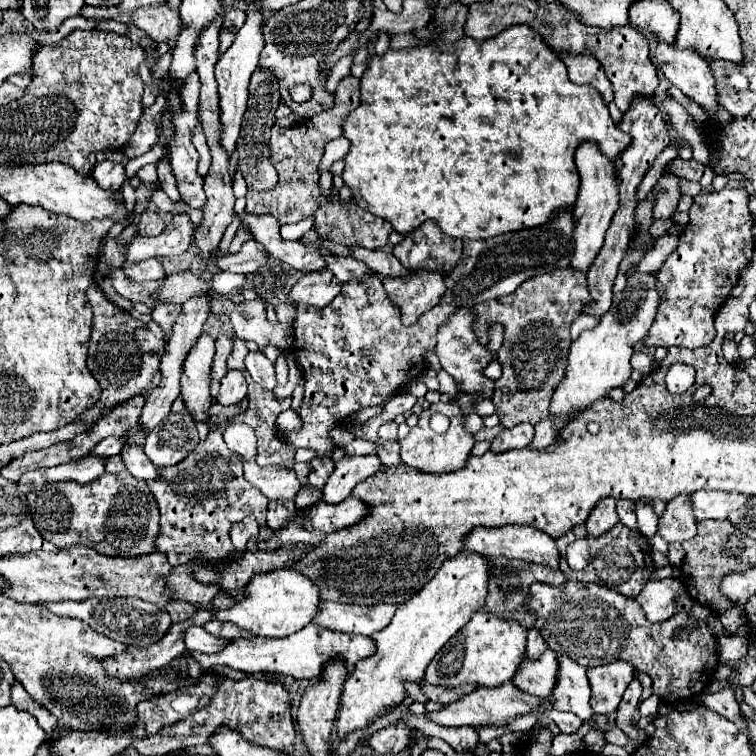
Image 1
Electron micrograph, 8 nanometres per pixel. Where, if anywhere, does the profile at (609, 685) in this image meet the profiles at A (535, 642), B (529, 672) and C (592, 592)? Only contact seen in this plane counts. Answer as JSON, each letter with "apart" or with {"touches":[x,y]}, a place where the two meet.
{"A":"apart","B":"apart","C":{"touches":[614,661]}}

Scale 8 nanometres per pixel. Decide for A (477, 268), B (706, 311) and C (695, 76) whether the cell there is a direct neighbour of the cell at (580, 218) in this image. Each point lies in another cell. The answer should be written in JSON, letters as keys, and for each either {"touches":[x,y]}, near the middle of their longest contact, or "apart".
{"A":{"touches":[573,238]},"B":"apart","C":"apart"}

